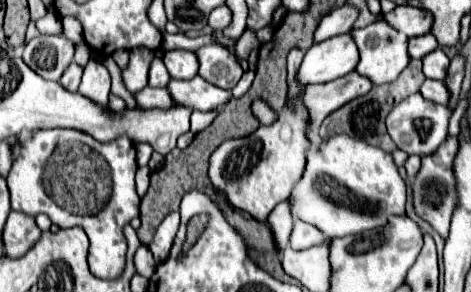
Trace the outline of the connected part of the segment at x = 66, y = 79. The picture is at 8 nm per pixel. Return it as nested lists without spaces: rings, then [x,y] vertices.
[[[72,62],[72,64],[66,68],[66,72],[62,74],[60,84],[62,84],[66,90],[76,92],[76,90],[78,90],[78,84],[80,84],[80,76],[82,76],[82,68],[80,68],[76,62]]]

